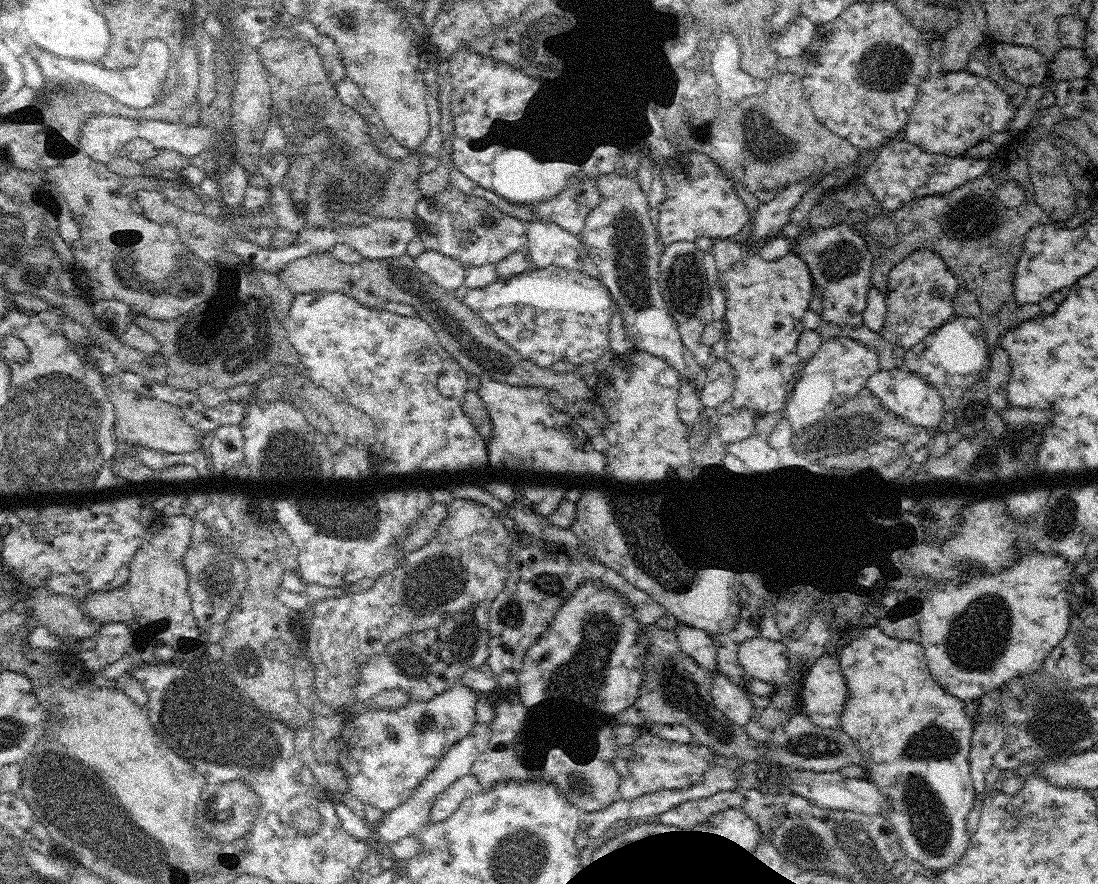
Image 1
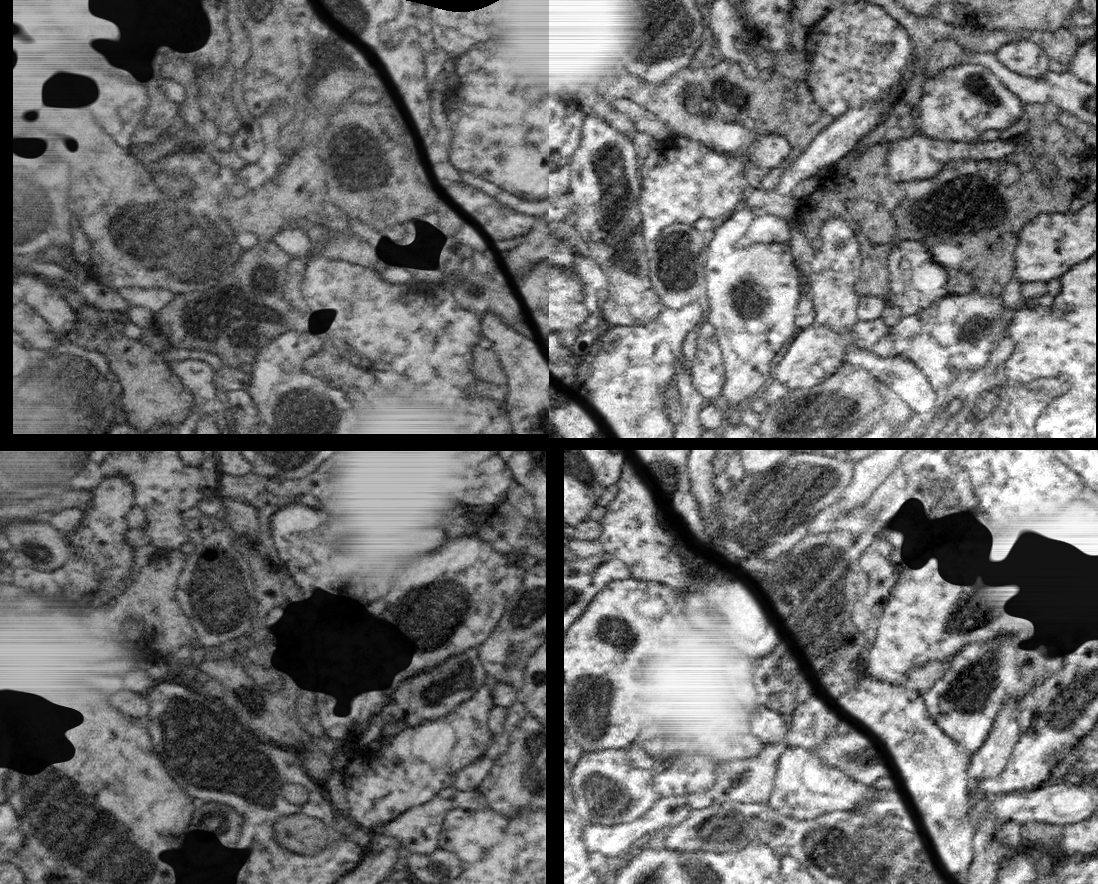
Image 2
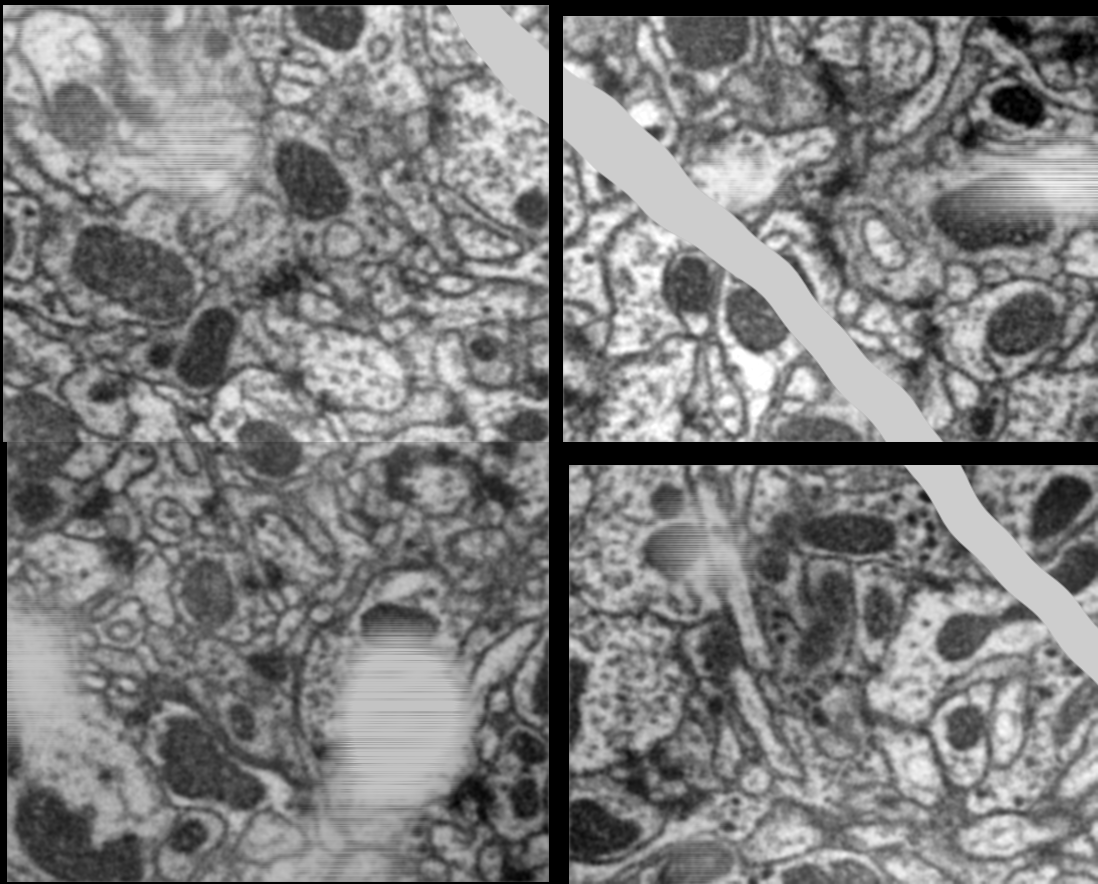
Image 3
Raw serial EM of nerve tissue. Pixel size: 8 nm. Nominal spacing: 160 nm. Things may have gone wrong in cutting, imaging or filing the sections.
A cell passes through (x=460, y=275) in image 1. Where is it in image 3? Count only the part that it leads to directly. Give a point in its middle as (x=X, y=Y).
(x=575, y=275)

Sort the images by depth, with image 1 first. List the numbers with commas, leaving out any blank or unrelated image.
1, 2, 3

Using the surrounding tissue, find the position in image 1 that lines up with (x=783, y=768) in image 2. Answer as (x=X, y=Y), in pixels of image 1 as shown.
(x=757, y=757)

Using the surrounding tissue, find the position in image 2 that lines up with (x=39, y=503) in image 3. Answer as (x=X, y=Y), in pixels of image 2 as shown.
(x=42, y=501)

